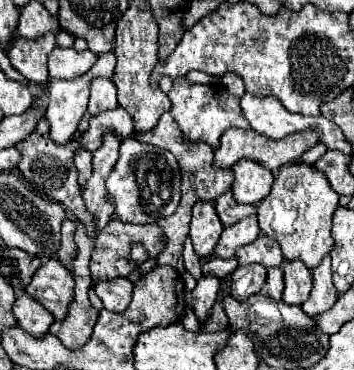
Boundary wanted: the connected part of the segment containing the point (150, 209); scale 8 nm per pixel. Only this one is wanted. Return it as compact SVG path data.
M134 137L122 141L120 157L110 177L106 179L108 199L116 207L116 217L122 223L156 223L176 211L180 201L180 169L170 151L142 143Z

